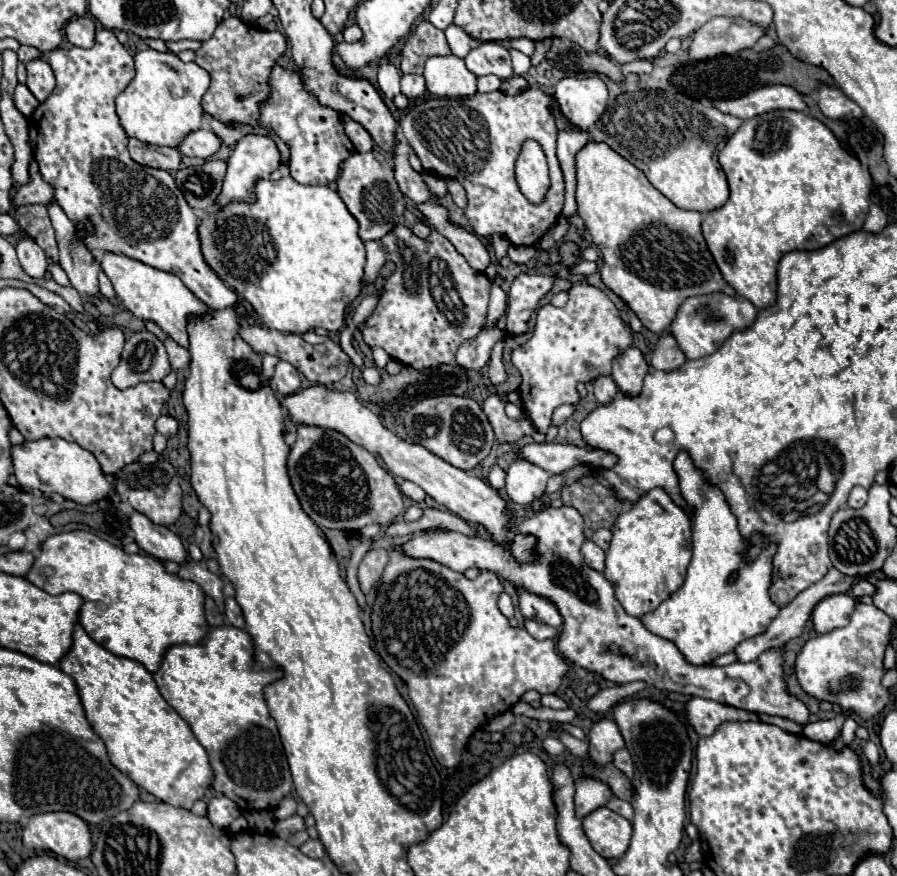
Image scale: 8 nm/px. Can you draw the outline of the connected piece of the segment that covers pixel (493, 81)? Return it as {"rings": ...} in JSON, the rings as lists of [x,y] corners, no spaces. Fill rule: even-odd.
{"rings":[[[480,76],[478,78],[478,92],[486,94],[486,92],[494,92],[498,90],[502,84],[502,80],[498,76]]]}

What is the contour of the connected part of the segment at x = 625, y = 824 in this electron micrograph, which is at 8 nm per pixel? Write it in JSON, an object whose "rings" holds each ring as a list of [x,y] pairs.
{"rings":[[[602,806],[588,814],[582,824],[592,848],[600,856],[606,860],[624,856],[632,838],[632,824],[624,816]]]}

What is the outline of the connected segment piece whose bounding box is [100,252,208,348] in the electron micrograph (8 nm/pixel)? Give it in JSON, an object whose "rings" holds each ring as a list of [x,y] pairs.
{"rings":[[[106,252],[102,256],[100,262],[104,274],[110,278],[118,298],[122,300],[122,304],[126,306],[126,310],[130,310],[136,318],[140,320],[150,320],[156,326],[160,326],[170,338],[174,338],[180,346],[186,348],[186,316],[190,316],[190,312],[206,312],[206,304],[202,304],[184,284],[178,276],[156,270],[152,266],[146,266],[138,260],[132,260],[128,256],[122,254],[114,254],[114,252]]]}

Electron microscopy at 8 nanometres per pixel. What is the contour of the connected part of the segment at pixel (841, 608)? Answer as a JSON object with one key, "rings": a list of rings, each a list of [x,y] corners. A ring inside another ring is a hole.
{"rings":[[[832,594],[818,602],[818,606],[812,612],[814,628],[818,634],[826,634],[834,628],[842,628],[850,622],[850,616],[854,612],[854,598],[848,594]]]}

